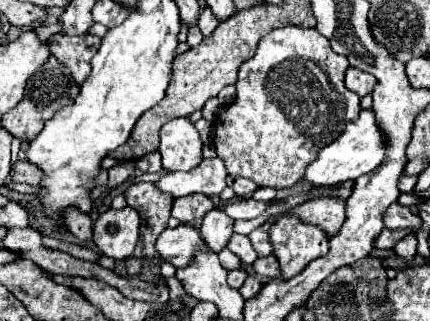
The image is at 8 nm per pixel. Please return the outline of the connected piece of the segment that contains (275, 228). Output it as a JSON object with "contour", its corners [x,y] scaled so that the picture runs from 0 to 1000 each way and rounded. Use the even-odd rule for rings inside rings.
{"contour":[[[684,670],[642,676],[628,707],[628,757],[660,869],[693,857],[721,813],[763,788],[763,732],[730,701],[693,688]]]}

